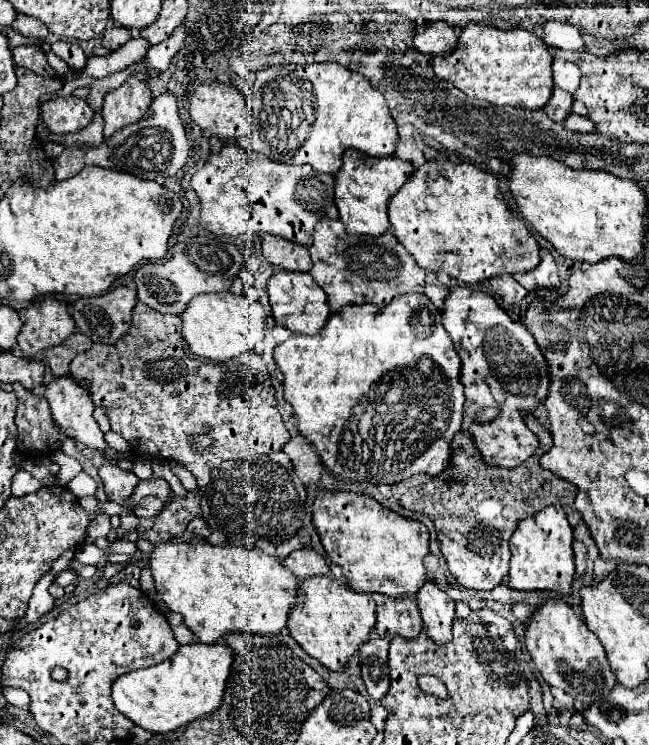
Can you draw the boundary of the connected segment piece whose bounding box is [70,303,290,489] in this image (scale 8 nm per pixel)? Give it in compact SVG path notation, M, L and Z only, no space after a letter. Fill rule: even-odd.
M138 303L134 307L130 331L114 345L94 343L88 351L76 355L70 363L70 375L88 383L88 393L94 405L106 411L112 431L122 435L134 453L150 455L162 461L182 461L196 477L198 489L204 489L210 481L210 471L222 461L222 403L234 403L234 407L242 411L242 419L238 419L238 431L234 431L238 447L254 447L254 451L274 453L280 451L290 439L282 415L278 413L276 389L272 385L270 373L256 351L246 351L226 363L208 363L210 361L206 359L190 355L186 339L182 339L182 323L178 315L164 315L146 307L144 303ZM196 433L210 435L214 439L214 447L204 453L194 453L188 445L188 439Z

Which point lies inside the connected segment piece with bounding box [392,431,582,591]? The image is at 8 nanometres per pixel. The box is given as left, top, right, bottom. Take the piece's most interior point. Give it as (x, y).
(475, 506)

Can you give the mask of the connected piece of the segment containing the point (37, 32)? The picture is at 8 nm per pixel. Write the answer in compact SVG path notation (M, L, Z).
M16 13L14 23L10 27L12 27L12 31L16 31L24 37L32 37L32 39L48 37L48 29L38 19L32 19L32 17L26 17L26 15L20 15L20 13Z

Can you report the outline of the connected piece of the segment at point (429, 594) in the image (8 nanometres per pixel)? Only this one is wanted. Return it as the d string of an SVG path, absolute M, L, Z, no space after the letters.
M428 581L426 585L420 587L416 601L422 613L422 621L426 625L426 633L436 643L448 643L452 639L450 627L456 617L454 601L434 581Z

